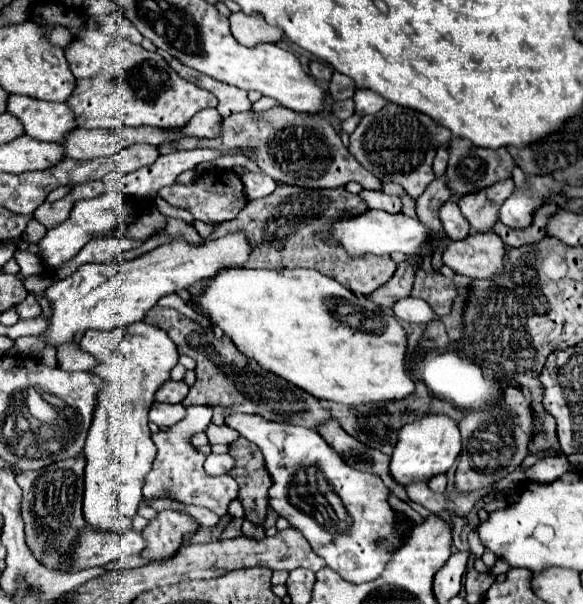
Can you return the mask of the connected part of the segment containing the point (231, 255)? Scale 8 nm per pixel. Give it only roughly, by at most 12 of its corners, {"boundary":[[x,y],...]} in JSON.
{"boundary":[[175,238],[47,288],[57,346],[143,320],[159,298],[241,266],[249,242]]}

